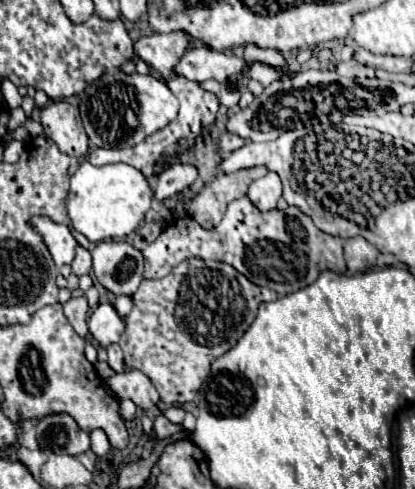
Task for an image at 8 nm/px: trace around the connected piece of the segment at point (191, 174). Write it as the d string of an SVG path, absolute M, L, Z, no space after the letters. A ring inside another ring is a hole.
M175 162L169 170L161 172L157 176L157 188L155 188L155 198L159 202L181 194L185 188L189 188L197 178L197 170L189 164Z

